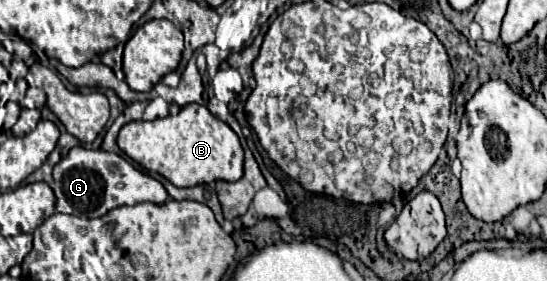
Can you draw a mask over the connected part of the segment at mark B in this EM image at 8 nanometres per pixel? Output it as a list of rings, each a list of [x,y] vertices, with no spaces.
[[[190,103],[182,107],[176,115],[168,115],[164,119],[126,123],[118,133],[118,147],[140,167],[166,177],[176,187],[194,187],[194,185],[204,185],[220,179],[238,181],[244,173],[244,151],[238,135],[224,121],[214,117],[206,109],[206,105],[198,105],[198,103]]]

